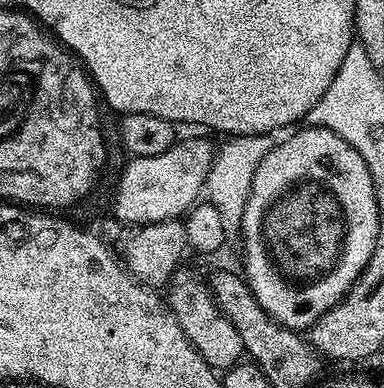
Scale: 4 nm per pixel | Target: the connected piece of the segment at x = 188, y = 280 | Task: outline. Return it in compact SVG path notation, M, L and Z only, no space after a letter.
M178 268L168 286L169 307L173 310L183 335L187 335L187 339L193 344L197 354L215 371L229 369L246 356L243 339L239 339L239 331L231 327L231 319L227 319L227 315L223 315L223 311L217 306L217 301L210 293L209 286L203 277L201 281L199 274L185 268Z

